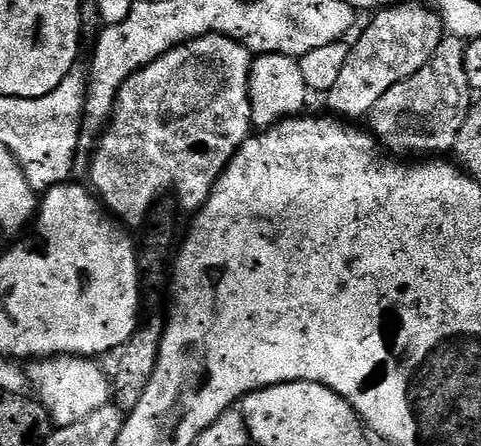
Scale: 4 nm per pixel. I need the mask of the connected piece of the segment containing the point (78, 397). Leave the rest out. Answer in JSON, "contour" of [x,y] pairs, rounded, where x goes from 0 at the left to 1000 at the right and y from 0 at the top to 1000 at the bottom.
{"contour":[[[100,798],[62,818],[56,843],[73,868],[71,886],[106,930],[108,953],[133,960],[185,937],[235,897],[235,852],[208,809],[179,798]]]}

